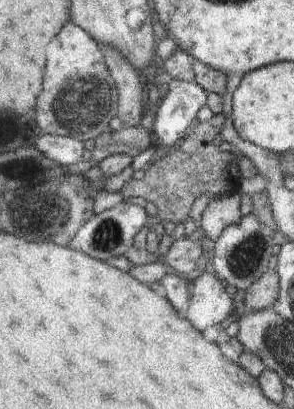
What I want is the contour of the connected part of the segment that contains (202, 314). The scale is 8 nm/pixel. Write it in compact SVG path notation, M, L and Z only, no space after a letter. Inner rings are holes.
M204 272L194 281L186 319L190 319L198 331L222 323L232 313L232 299L226 295L222 283L214 274Z

